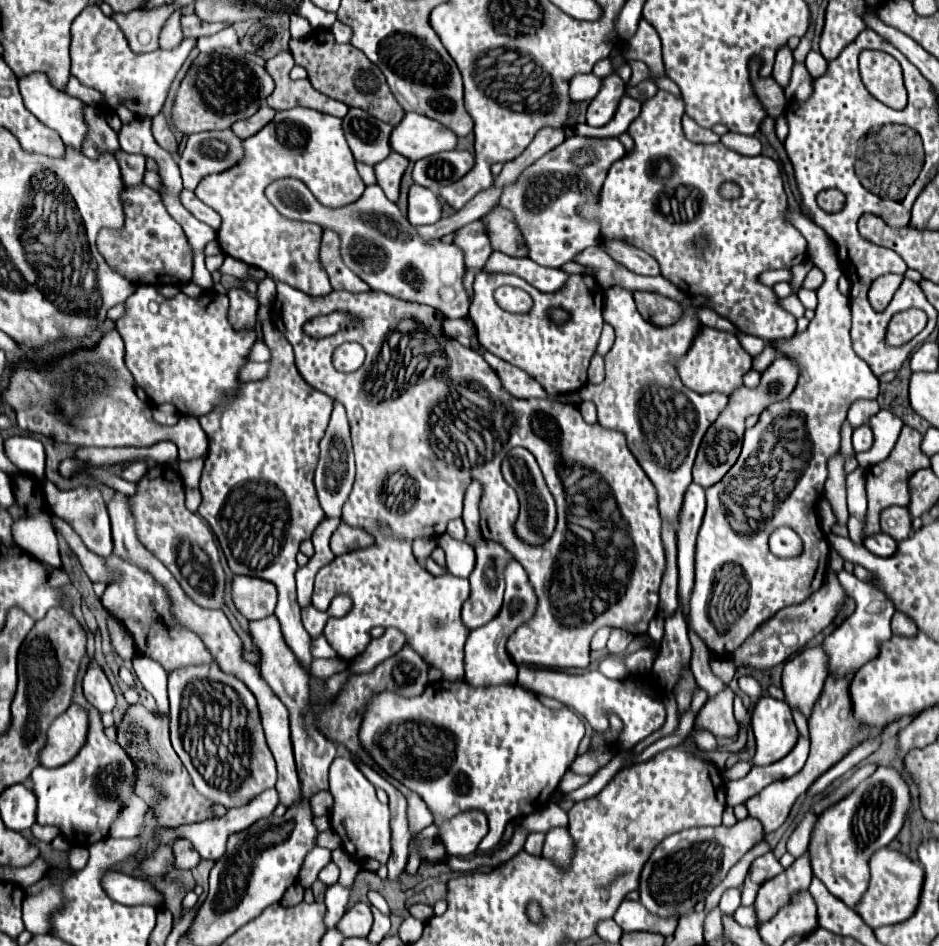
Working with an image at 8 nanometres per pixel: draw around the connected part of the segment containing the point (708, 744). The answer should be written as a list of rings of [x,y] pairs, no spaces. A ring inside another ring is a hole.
[[[694,728],[690,734],[694,736],[694,742],[698,744],[700,750],[708,750],[708,752],[710,752],[710,750],[716,750],[716,738],[714,738],[710,732],[706,732],[706,730],[696,730],[696,728]]]

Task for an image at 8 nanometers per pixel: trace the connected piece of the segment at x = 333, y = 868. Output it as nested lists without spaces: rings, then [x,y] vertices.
[[[330,862],[328,866],[324,866],[324,868],[320,870],[318,880],[322,880],[326,886],[330,886],[330,884],[336,884],[336,882],[338,882],[338,874],[340,874],[338,866],[336,866],[334,862]]]

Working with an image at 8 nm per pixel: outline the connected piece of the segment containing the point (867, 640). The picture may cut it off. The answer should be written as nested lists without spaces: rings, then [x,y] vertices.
[[[846,570],[838,574],[838,582],[842,582],[846,594],[856,600],[856,609],[832,634],[824,638],[822,646],[830,656],[830,674],[844,676],[848,672],[856,672],[860,666],[878,656],[880,646],[892,638],[890,618],[894,614],[894,606],[882,592],[878,592],[878,588],[872,588],[870,584],[858,580],[854,574],[848,574]]]

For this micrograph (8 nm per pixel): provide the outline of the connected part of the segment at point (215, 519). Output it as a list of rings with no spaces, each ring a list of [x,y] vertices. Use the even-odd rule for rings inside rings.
[[[273,321],[262,322],[262,340],[270,350],[268,364],[280,364],[280,368],[276,366],[270,368],[270,372],[280,372],[280,382],[270,378],[258,380],[256,384],[262,384],[262,390],[260,392],[254,390],[254,396],[246,396],[244,400],[248,404],[238,406],[240,422],[228,424],[220,420],[218,424],[210,424],[208,416],[200,416],[200,424],[210,438],[210,452],[204,462],[204,470],[200,478],[202,504],[198,508],[198,514],[210,524],[212,532],[218,536],[222,552],[234,574],[258,576],[270,580],[278,588],[280,604],[276,604],[276,618],[280,620],[286,644],[292,648],[292,652],[302,662],[302,666],[308,668],[312,662],[310,634],[304,630],[300,620],[294,574],[298,568],[296,554],[300,542],[310,540],[316,526],[326,518],[326,514],[318,504],[312,478],[314,478],[314,464],[318,464],[318,444],[330,420],[334,402],[330,396],[318,392],[316,388],[310,388],[310,384],[304,382],[304,378],[300,376],[294,364],[294,352],[290,342],[280,334]]]

